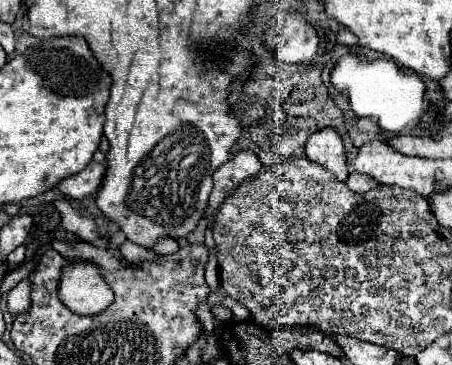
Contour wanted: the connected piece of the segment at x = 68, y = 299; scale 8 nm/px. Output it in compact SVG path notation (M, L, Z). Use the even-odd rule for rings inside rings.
M69 259L61 269L59 299L77 315L97 315L113 303L113 289L95 263L89 259Z

